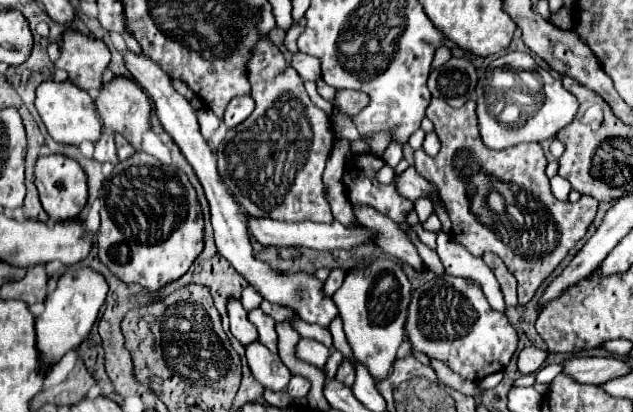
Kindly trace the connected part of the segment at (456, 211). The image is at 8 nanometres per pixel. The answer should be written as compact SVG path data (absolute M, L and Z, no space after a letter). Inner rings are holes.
M432 99L428 105L430 121L436 127L436 135L440 137L442 147L436 157L425 154L422 148L416 150L414 167L424 179L432 181L432 185L438 189L440 199L446 207L446 213L450 215L450 221L452 221L454 241L462 243L476 257L480 257L484 251L496 253L518 281L518 303L526 305L534 297L540 283L558 267L558 263L566 257L566 253L586 235L586 229L594 221L598 203L586 195L582 195L580 201L576 201L576 203L558 201L550 191L550 181L544 173L546 157L538 143L520 143L520 145L508 147L504 151L488 149L480 139L474 109L476 109L474 101L466 101L460 109L454 109L444 99ZM482 181L492 181L490 187L496 187L504 195L504 201L506 201L504 211L492 211L488 207L486 199L488 199L490 187L484 191Z

